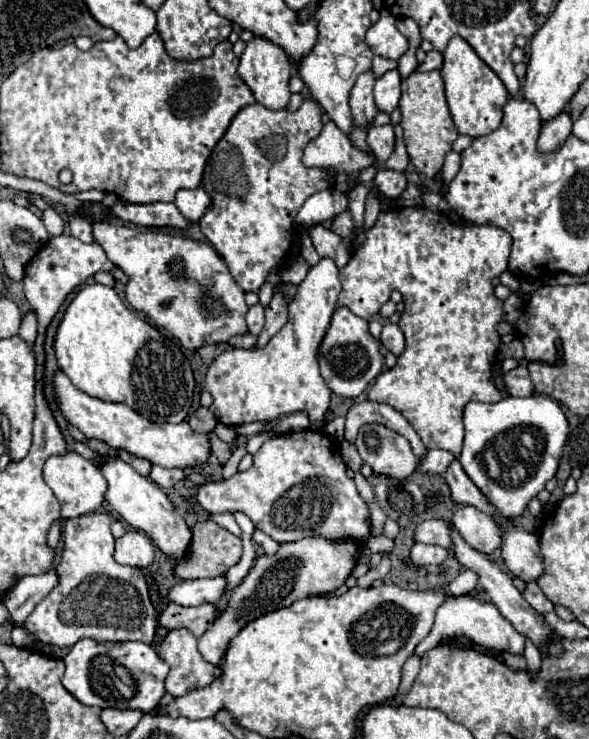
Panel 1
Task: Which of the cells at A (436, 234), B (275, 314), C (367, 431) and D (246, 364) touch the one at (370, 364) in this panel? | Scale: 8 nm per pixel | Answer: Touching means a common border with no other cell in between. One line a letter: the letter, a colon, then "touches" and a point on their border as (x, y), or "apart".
A: touches (353, 313)
B: apart
C: apart
D: touches (318, 353)

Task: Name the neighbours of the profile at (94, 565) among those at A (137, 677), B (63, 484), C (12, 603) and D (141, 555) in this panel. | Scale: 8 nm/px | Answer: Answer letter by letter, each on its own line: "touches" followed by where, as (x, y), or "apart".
A: touches (109, 641)
B: touches (82, 515)
C: touches (43, 597)
D: touches (121, 563)

